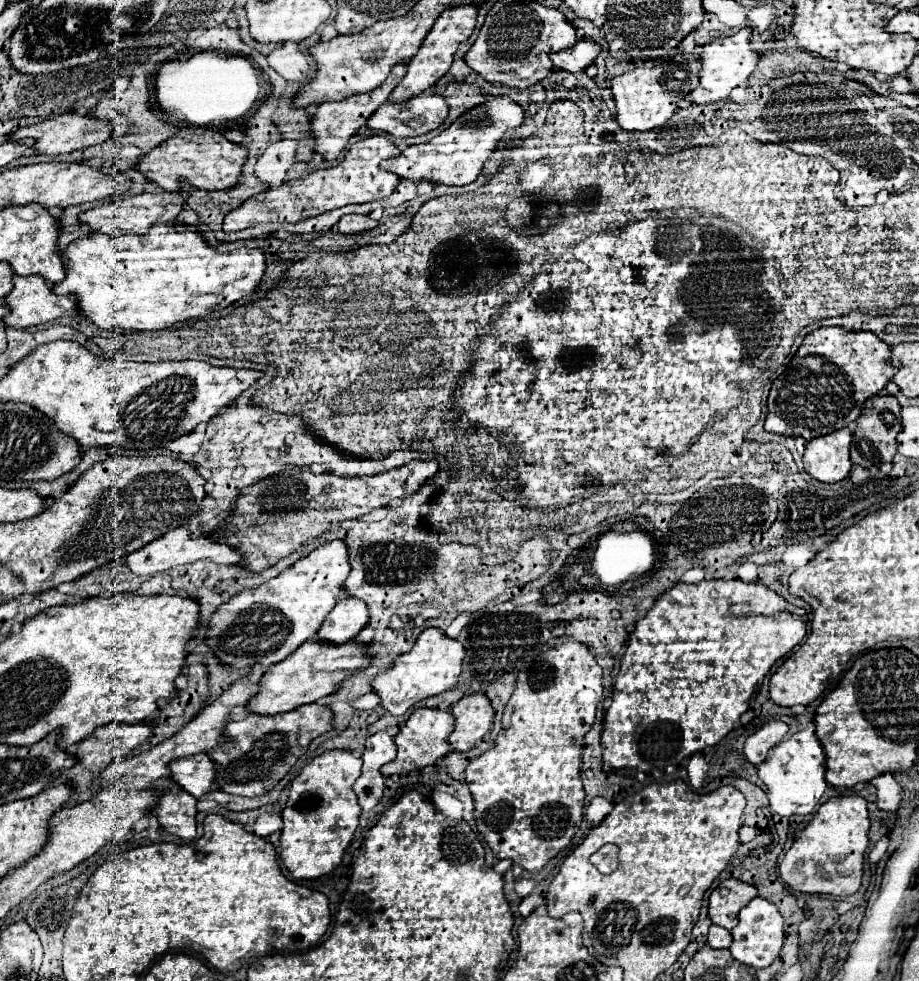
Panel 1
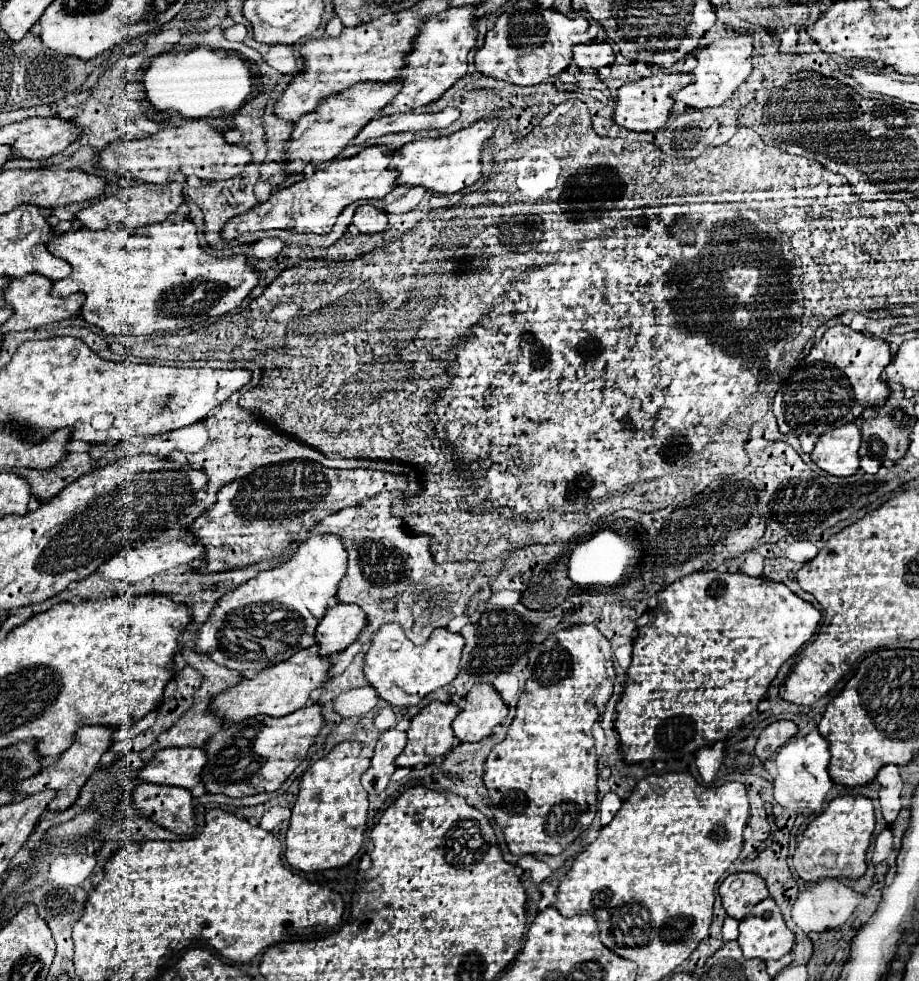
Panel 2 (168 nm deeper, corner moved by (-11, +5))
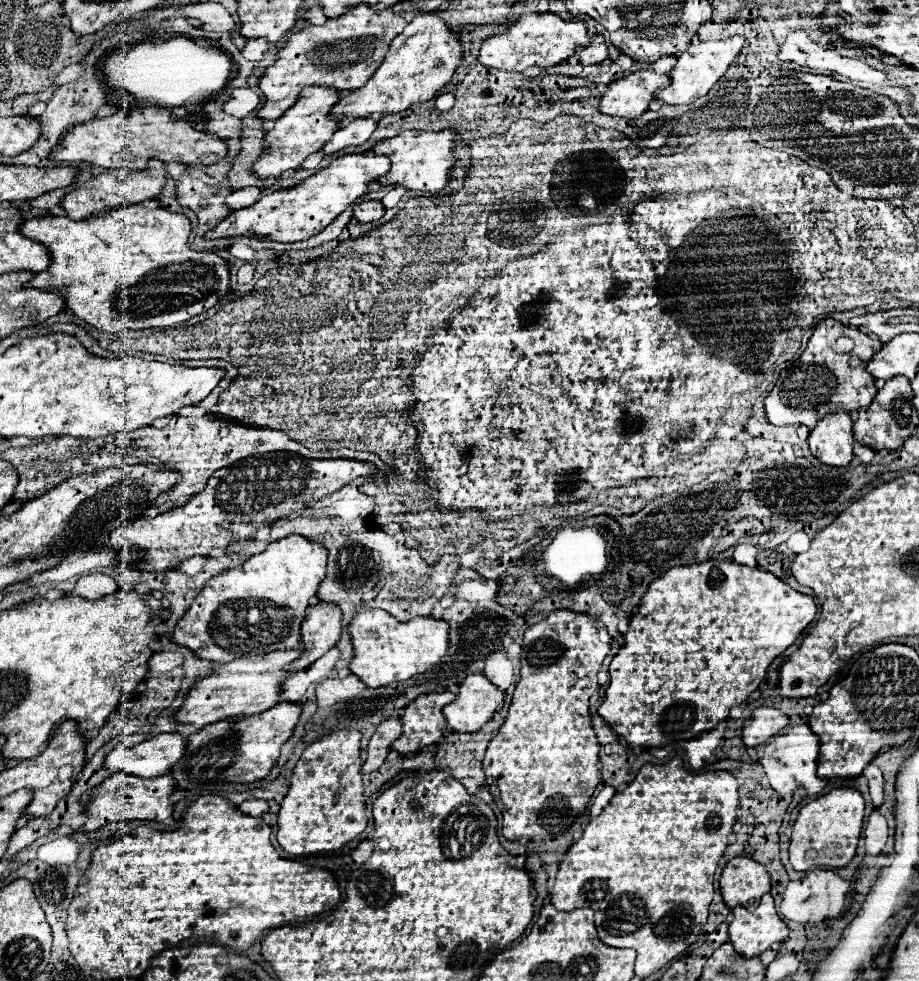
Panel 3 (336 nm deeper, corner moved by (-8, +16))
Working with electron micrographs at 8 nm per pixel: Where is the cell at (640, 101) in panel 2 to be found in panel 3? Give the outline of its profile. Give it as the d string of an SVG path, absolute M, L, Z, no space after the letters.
M636 70L630 76L618 78L608 84L598 110L608 116L638 118L648 110L648 104L654 100L652 90L664 86L668 86L666 76L660 76L652 70Z

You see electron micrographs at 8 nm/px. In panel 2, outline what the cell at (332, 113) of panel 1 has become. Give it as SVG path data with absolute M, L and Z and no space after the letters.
M387 81L387 83L355 83L351 89L333 95L331 99L325 99L321 107L315 113L303 115L295 123L293 139L289 139L285 147L285 159L289 161L287 173L303 173L307 161L313 165L321 165L325 161L333 161L343 147L347 147L355 135L379 115L379 111L385 107L387 101L391 101L401 91L401 81Z

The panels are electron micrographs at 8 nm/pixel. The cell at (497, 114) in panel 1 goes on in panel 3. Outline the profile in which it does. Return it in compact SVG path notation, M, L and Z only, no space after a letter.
M408 130L402 132L400 136L376 142L372 152L374 154L384 154L390 158L392 168L388 170L388 174L380 176L378 184L380 186L402 186L406 190L414 190L414 192L428 192L434 194L438 190L444 188L444 184L450 178L450 170L454 166L454 130L442 130L442 132L416 132L416 130Z

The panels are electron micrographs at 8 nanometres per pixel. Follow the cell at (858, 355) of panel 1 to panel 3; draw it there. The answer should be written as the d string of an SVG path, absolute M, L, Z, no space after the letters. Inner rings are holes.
M832 318L820 320L816 324L814 334L812 334L806 350L802 352L802 356L780 372L780 378L776 380L774 388L768 392L768 396L764 400L768 422L778 424L778 426L804 424L804 426L812 428L828 412L834 412L834 410L852 412L858 408L868 408L868 404L872 404L872 400L876 396L876 386L874 386L874 378L868 376L864 362L868 362L878 352L880 346L882 346L882 342L878 338L872 340L858 328L842 326L840 322L836 322ZM842 336L846 336L854 342L854 348L846 354L838 354L834 350L836 340ZM850 356L858 356L862 360L862 364L858 368L850 368L848 366Z

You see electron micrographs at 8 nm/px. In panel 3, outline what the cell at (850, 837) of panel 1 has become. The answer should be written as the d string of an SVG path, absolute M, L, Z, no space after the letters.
M836 788L814 802L802 806L790 838L790 864L794 870L810 868L842 868L846 866L858 846L864 820L864 798L854 788Z

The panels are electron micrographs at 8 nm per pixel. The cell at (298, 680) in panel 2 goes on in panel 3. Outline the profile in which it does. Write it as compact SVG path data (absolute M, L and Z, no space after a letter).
M288 650L288 652L270 652L264 656L248 656L238 658L234 662L226 662L216 666L206 678L196 682L192 690L188 690L188 696L184 704L180 706L180 712L176 712L176 720L180 724L192 724L196 730L220 722L224 718L232 716L248 716L248 714L260 714L268 708L272 708L280 698L280 688L288 672L284 666L292 660L296 660L302 654L302 650Z

